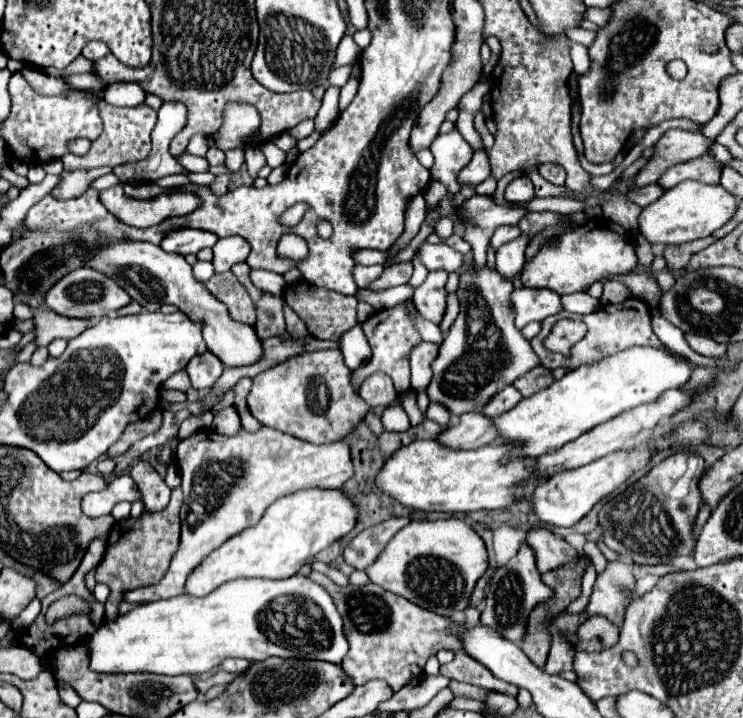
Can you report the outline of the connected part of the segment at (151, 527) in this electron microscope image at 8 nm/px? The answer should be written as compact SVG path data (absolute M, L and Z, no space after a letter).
M174 488L170 502L164 510L150 512L144 510L138 518L126 518L114 524L108 534L106 554L102 562L96 566L96 582L102 582L110 588L110 596L106 600L106 618L116 618L118 604L122 596L132 588L142 588L156 584L164 578L170 556L174 554L180 540L180 506L182 506L182 488Z

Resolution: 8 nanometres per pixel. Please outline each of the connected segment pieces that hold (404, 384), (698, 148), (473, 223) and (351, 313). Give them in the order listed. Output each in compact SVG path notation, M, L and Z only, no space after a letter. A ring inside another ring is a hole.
M404 300L393 308L378 311L377 326L365 326L366 322L361 323L362 330L372 346L372 358L364 366L352 370L350 380L352 380L352 386L356 392L360 392L362 382L374 372L388 374L392 378L394 390L398 394L406 392L410 388L410 362L408 362L408 358L410 358L412 348L418 346L422 342L422 338L420 338L420 334L416 334L416 326L412 326L412 314L408 314L408 310L404 310L404 306L408 306L408 302L412 302L412 300Z
M668 130L656 144L656 152L650 158L648 166L636 174L634 188L654 184L660 174L678 162L692 160L696 156L702 156L708 146L710 138L706 138L702 132L688 132L688 130Z
M472 196L452 214L456 224L464 226L464 238L470 242L476 270L486 264L488 242L498 226L516 224L526 210L522 208L504 208L498 206L490 196Z
M298 282L286 288L284 292L284 302L296 310L296 314L306 322L308 332L320 340L340 340L344 332L350 330L350 324L358 324L356 320L356 296L344 296L332 290L324 290L318 286L312 286L310 282ZM354 320L354 322L350 322Z

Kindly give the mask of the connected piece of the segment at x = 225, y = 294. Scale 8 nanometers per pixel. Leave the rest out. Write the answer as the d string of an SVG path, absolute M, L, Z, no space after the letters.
M224 272L224 274L214 274L208 282L206 288L228 306L230 314L234 320L244 322L254 326L256 322L256 308L248 296L248 292L244 290L244 286L240 286L240 282L236 282L236 276L232 272Z

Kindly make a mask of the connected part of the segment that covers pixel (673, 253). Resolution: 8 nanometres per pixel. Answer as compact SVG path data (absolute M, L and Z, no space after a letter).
M708 236L708 238L702 238L702 240L694 240L694 242L682 244L682 246L666 246L666 248L664 248L664 258L666 258L668 266L672 266L674 270L684 272L684 266L688 264L690 256L692 256L694 252L698 252L700 248L710 246L712 242L716 242L714 236Z

